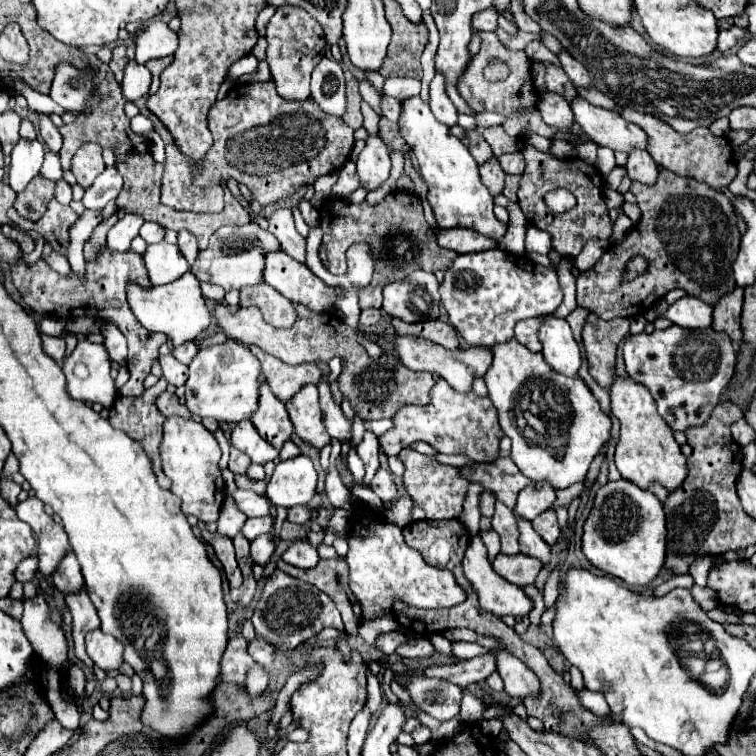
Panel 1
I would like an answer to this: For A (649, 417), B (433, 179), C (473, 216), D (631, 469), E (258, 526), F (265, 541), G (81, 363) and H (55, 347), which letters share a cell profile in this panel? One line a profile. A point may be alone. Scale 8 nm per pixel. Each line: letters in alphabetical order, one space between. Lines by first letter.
A D
B C
E
F
G
H

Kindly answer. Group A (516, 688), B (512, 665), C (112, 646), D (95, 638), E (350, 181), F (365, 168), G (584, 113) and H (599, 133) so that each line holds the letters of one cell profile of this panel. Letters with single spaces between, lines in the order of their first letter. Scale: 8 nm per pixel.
A B
C D
E
F
G H

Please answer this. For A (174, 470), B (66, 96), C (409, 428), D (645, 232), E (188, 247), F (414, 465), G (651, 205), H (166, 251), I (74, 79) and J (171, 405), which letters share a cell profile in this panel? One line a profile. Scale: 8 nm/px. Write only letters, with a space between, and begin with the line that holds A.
A
B I
C
D G
E
F
H
J

